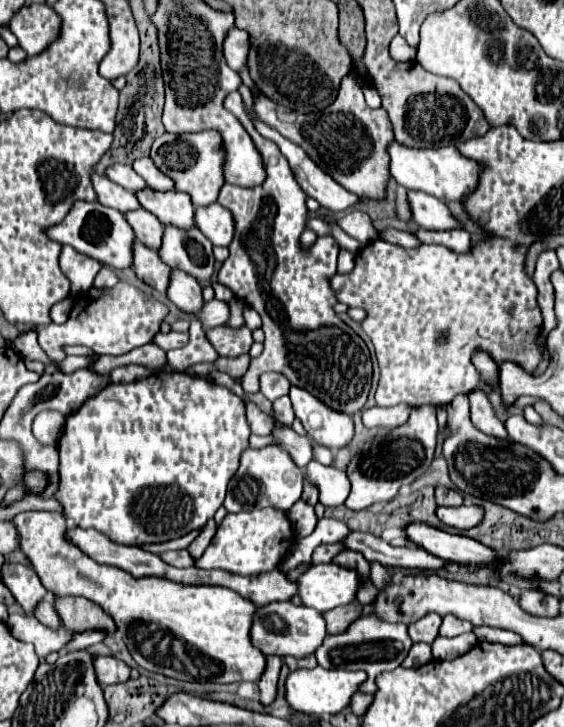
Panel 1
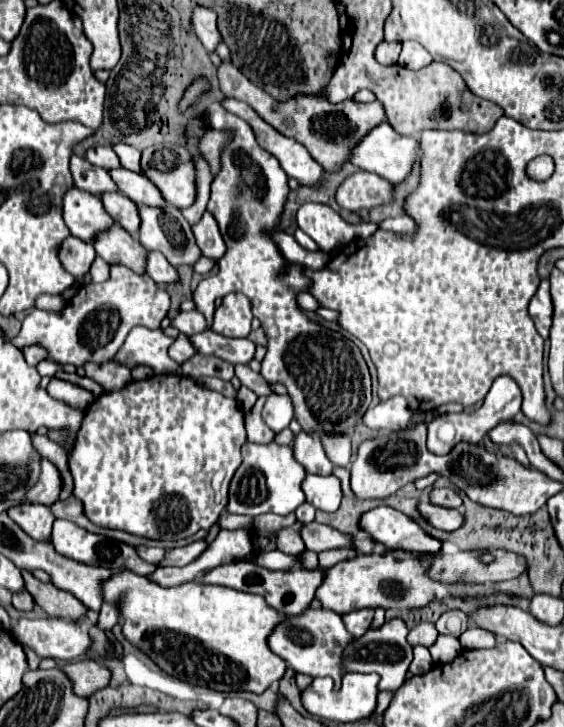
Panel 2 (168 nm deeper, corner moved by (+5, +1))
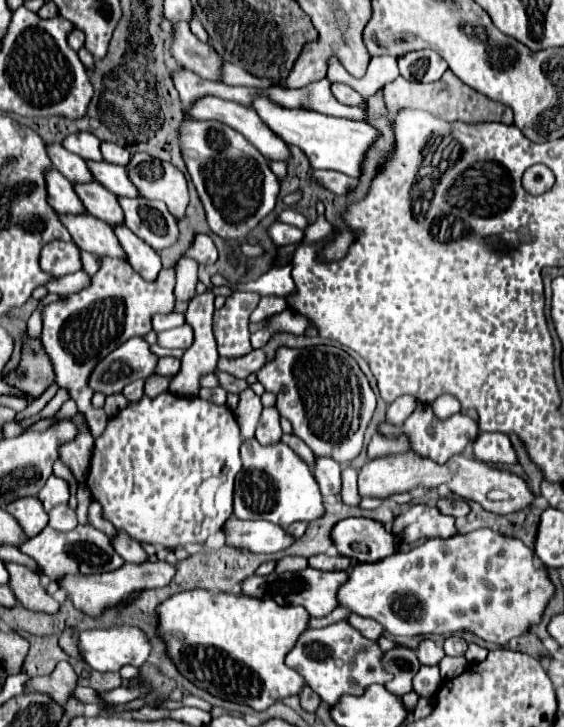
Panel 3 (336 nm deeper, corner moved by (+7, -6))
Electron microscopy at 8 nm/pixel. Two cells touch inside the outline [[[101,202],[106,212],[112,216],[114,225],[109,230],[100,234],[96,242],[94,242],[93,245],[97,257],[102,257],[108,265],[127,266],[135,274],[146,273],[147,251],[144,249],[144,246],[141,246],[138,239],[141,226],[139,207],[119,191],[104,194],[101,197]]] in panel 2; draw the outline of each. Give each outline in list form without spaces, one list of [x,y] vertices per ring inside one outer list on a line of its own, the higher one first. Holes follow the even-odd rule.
[[[119,191],[104,194],[101,202],[116,225],[122,226],[130,235],[138,237],[141,219],[136,203]]]
[[[114,223],[93,245],[97,257],[102,257],[108,265],[127,266],[135,274],[146,273],[147,251],[138,237],[130,235],[122,226]]]

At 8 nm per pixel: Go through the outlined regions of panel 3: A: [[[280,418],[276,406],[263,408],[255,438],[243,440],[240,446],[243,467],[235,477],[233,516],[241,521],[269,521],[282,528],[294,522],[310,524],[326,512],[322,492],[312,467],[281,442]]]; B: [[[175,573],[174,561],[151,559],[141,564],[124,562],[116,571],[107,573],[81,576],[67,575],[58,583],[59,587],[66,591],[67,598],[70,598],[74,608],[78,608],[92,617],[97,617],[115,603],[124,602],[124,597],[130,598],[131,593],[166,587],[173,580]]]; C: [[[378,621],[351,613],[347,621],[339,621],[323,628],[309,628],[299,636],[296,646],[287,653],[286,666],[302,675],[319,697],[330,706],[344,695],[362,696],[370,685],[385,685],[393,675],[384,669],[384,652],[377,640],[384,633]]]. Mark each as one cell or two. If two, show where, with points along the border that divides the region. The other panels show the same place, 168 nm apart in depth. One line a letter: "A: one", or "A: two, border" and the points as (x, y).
A: two, border (254, 438), (263, 445), (280, 442)
B: one
C: two, border (347, 619), (363, 636), (376, 641)

